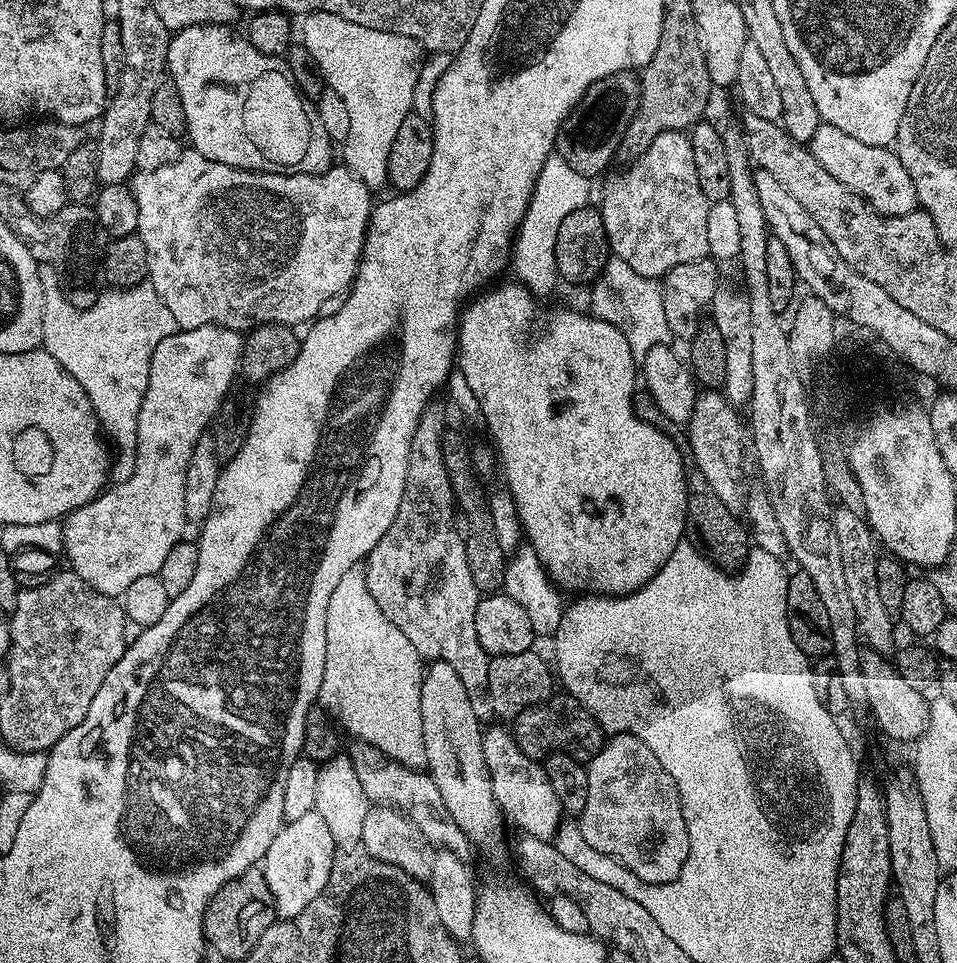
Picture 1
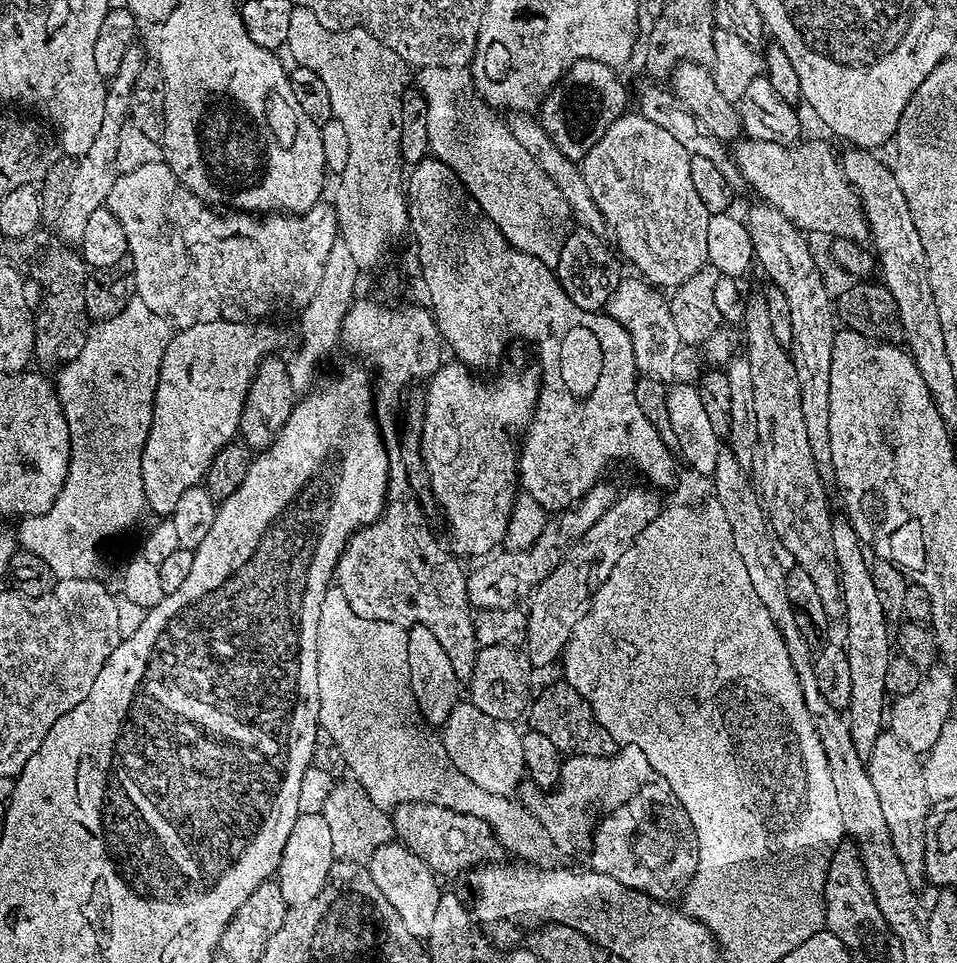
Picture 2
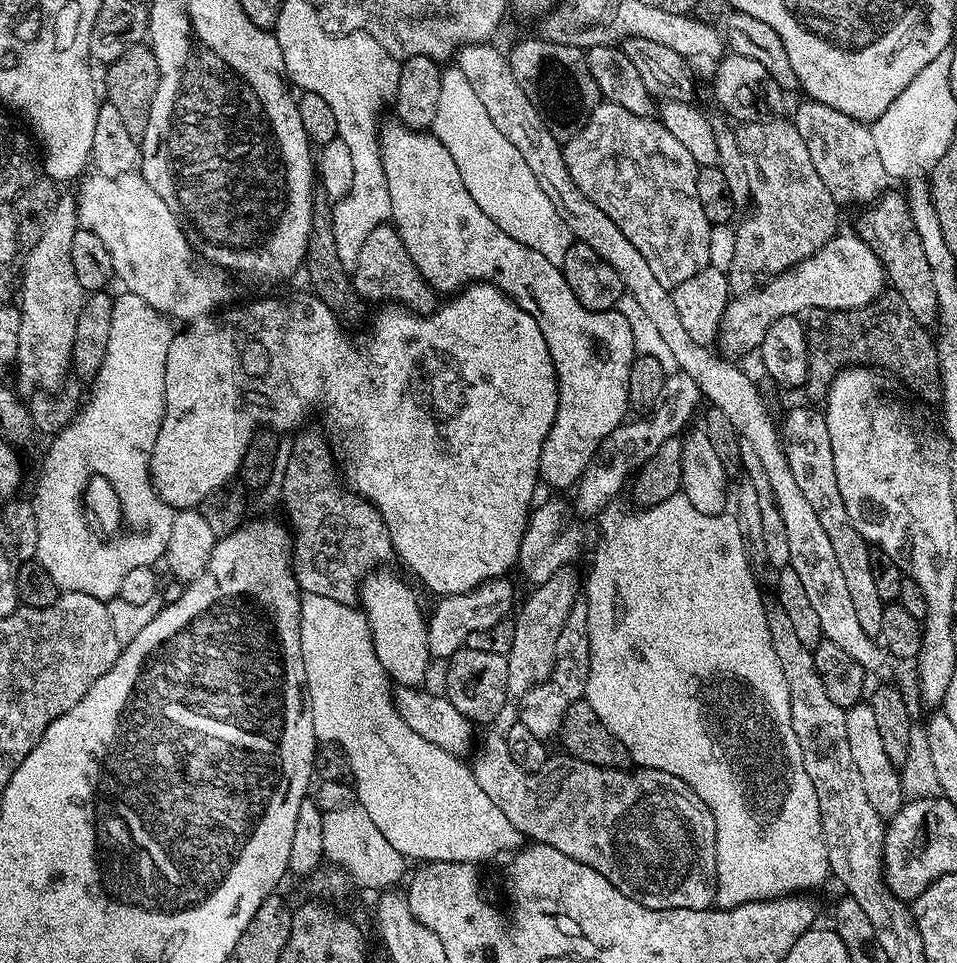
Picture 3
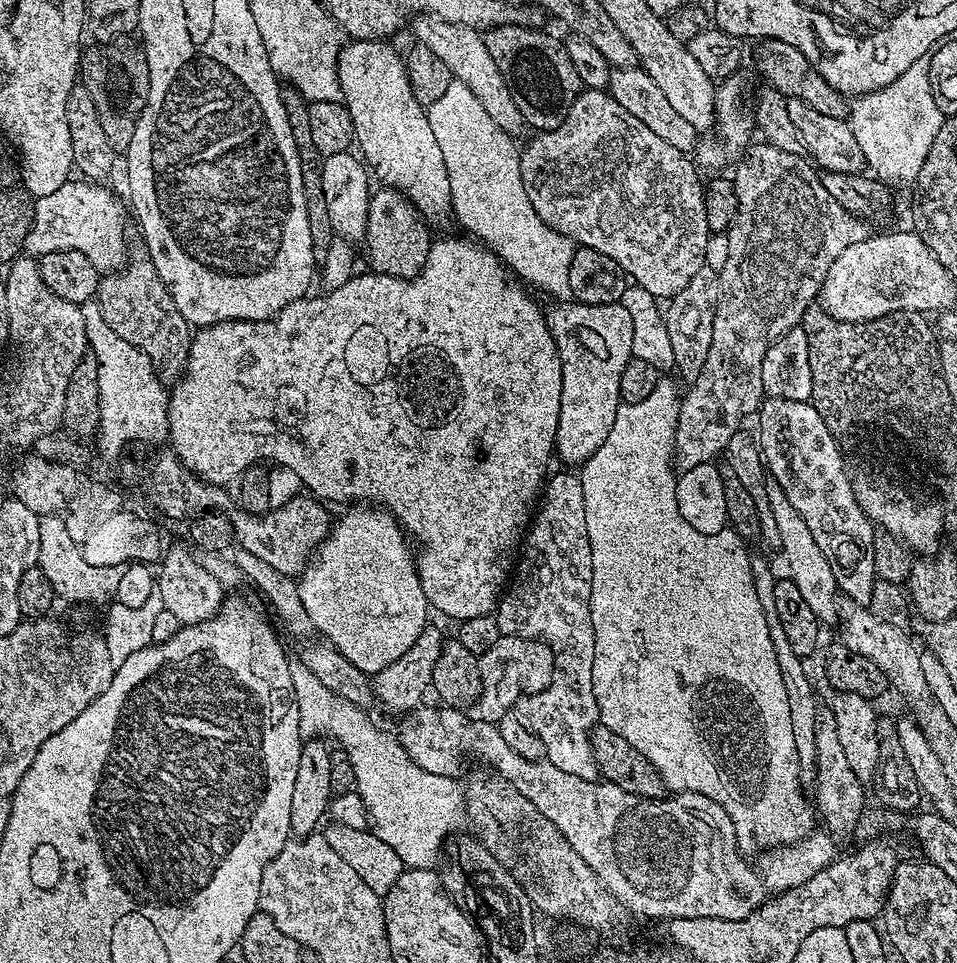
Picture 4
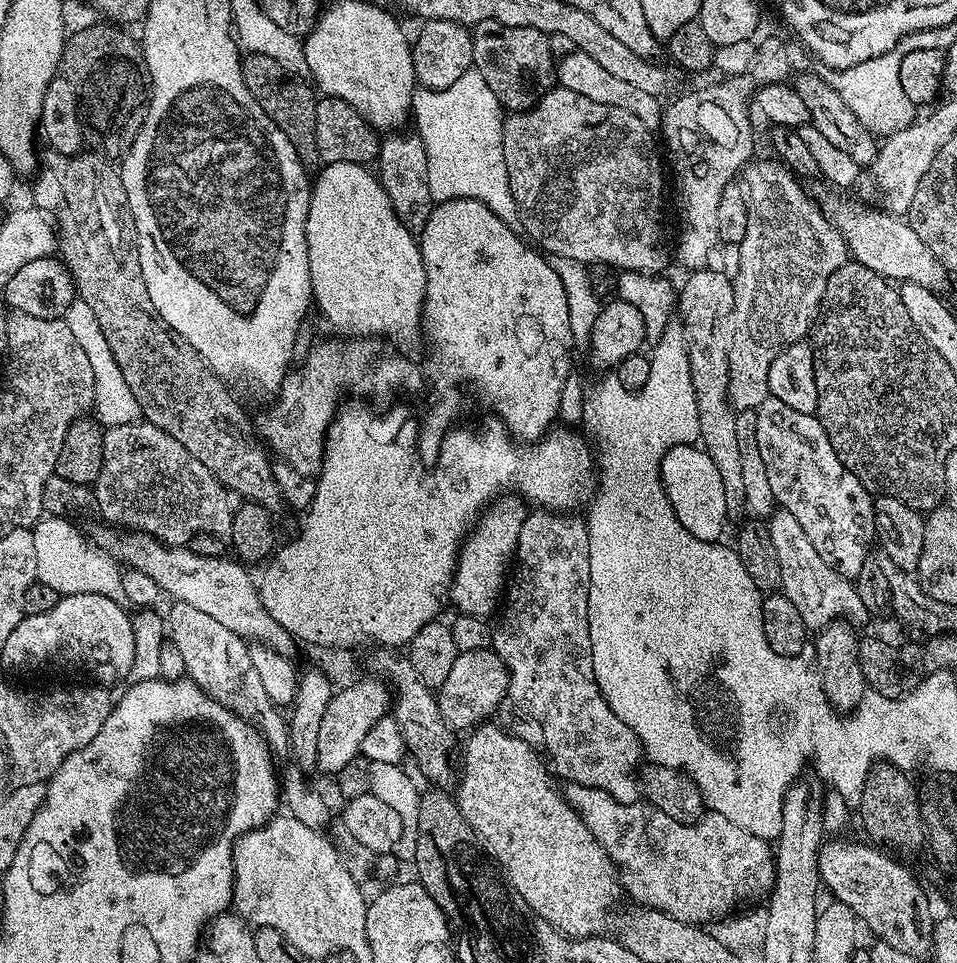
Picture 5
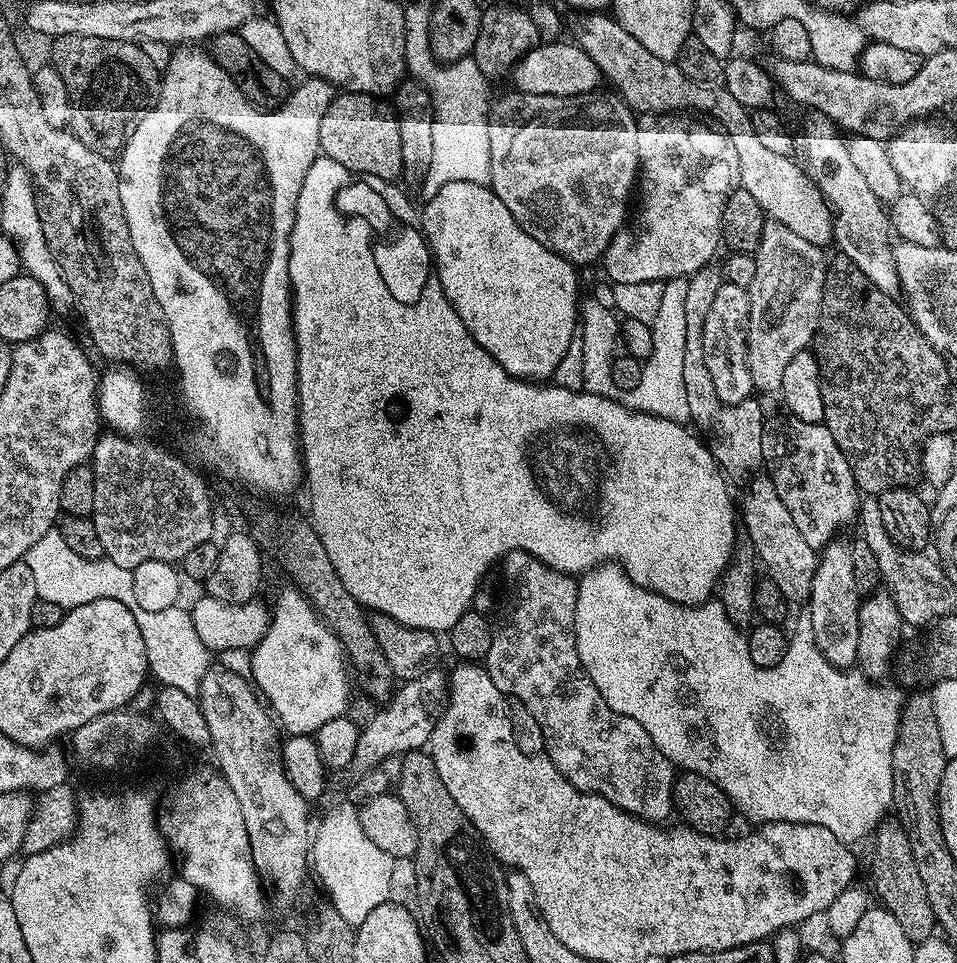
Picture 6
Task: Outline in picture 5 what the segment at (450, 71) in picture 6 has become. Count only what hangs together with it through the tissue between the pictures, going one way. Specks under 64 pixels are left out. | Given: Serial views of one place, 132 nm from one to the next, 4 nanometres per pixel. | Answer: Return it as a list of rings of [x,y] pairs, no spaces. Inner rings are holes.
[[[475,70],[462,74],[462,78],[454,82],[454,86],[446,86],[446,90],[441,92],[429,88],[417,91],[414,101],[414,124],[415,120],[418,135],[424,139],[430,194],[433,201],[453,200],[459,196],[474,198],[490,206],[490,210],[494,210],[498,218],[509,222],[517,219],[516,200],[510,190],[510,178],[506,174],[506,158],[502,154],[502,130],[505,117],[502,115],[498,98],[494,98],[494,90],[486,86],[486,78],[482,78],[482,74],[478,74]]]

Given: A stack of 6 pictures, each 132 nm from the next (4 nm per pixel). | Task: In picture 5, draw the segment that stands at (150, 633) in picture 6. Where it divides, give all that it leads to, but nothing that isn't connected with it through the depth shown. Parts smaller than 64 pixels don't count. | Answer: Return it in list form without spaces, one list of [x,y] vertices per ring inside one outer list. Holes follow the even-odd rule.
[[[45,515],[37,520],[31,529],[34,538],[36,580],[51,586],[61,597],[100,594],[108,596],[120,605],[127,605],[128,600],[122,590],[122,568],[117,557],[92,543],[87,535],[80,536],[79,530],[71,522],[71,519],[62,516]]]

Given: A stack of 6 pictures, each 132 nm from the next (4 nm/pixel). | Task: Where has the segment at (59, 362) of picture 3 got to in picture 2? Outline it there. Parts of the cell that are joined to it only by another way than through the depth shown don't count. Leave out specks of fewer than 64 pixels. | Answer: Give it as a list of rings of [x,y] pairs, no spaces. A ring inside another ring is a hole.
[[[139,46],[126,50],[122,62],[118,65],[118,74],[114,74],[107,81],[106,111],[102,113],[102,127],[99,128],[90,150],[79,157],[74,178],[70,181],[70,198],[66,198],[66,206],[62,210],[60,219],[55,221],[54,228],[61,240],[73,246],[79,245],[82,230],[86,230],[86,222],[94,210],[105,207],[108,195],[117,178],[116,163],[118,162],[118,134],[124,124],[129,123],[130,98],[134,90],[134,82],[138,74],[144,69],[146,57]]]

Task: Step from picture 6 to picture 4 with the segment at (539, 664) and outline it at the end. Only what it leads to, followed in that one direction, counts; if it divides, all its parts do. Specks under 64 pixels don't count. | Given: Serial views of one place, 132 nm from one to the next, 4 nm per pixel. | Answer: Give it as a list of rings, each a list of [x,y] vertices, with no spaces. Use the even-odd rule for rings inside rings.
[[[564,470],[568,472],[553,471],[547,477],[546,483],[542,489],[542,499],[538,504],[538,511],[533,515],[530,521],[530,527],[522,541],[522,551],[519,553],[518,559],[514,564],[514,575],[511,577],[510,583],[507,585],[506,591],[503,593],[502,599],[499,601],[498,607],[494,613],[501,633],[505,636],[526,636],[543,640],[554,654],[554,666],[556,673],[552,679],[552,685],[546,690],[535,692],[529,696],[523,696],[518,705],[520,717],[524,719],[530,726],[530,730],[534,730],[538,734],[538,738],[542,738],[542,742],[546,745],[546,754],[548,755],[547,763],[558,766],[558,770],[566,770],[566,774],[575,774],[578,778],[586,778],[594,780],[600,776],[600,771],[596,765],[594,758],[594,750],[592,749],[592,733],[597,727],[600,711],[596,705],[594,698],[594,678],[592,671],[594,670],[594,622],[590,618],[590,590],[592,589],[592,555],[590,554],[590,538],[586,534],[586,502],[582,498],[582,482],[579,475],[572,470]]]

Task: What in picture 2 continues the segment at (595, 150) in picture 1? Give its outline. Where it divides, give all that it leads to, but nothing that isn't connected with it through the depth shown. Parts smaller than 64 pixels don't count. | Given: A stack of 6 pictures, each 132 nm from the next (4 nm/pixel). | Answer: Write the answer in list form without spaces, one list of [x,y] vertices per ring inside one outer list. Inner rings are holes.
[[[576,60],[564,73],[562,83],[548,93],[543,105],[542,123],[566,158],[580,162],[606,130],[629,111],[630,88],[620,81],[611,64],[597,60]]]

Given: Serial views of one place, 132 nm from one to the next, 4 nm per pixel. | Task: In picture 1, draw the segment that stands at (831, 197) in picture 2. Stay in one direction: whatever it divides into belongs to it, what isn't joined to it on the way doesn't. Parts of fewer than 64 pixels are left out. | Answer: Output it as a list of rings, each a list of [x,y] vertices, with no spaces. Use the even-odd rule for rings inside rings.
[[[823,122],[814,130],[814,138],[810,142],[813,158],[821,164],[842,186],[862,197],[869,208],[881,214],[899,214],[913,207],[916,192],[912,188],[910,176],[906,168],[896,157],[891,147],[870,146],[866,142],[858,142],[858,138],[850,138],[850,134],[838,130],[838,126],[830,126]]]

